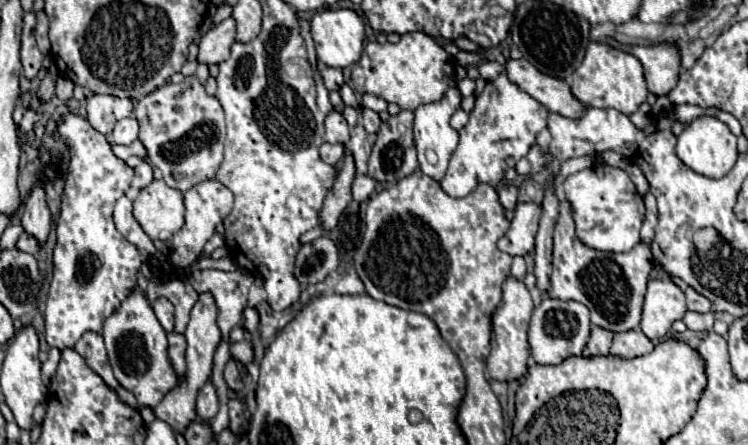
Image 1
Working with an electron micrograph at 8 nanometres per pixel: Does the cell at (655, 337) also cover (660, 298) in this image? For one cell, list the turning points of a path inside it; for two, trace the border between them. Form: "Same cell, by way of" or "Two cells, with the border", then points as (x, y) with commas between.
Same cell, by way of (649, 319)

